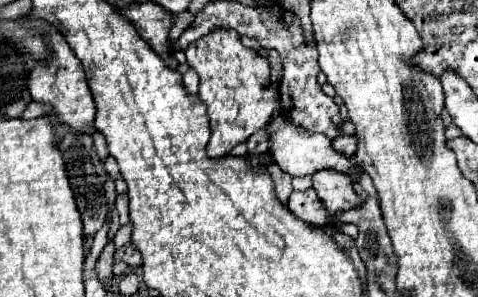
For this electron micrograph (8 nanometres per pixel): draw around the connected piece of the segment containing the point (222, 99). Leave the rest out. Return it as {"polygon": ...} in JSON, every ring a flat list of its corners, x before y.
{"polygon":[[214,28,194,40,186,50,188,66,200,76,198,96,208,108,212,138,208,142,210,158,226,156,232,146,244,142,256,130,264,128,278,108,278,94,270,88,268,60,240,42,240,34,226,28]]}

